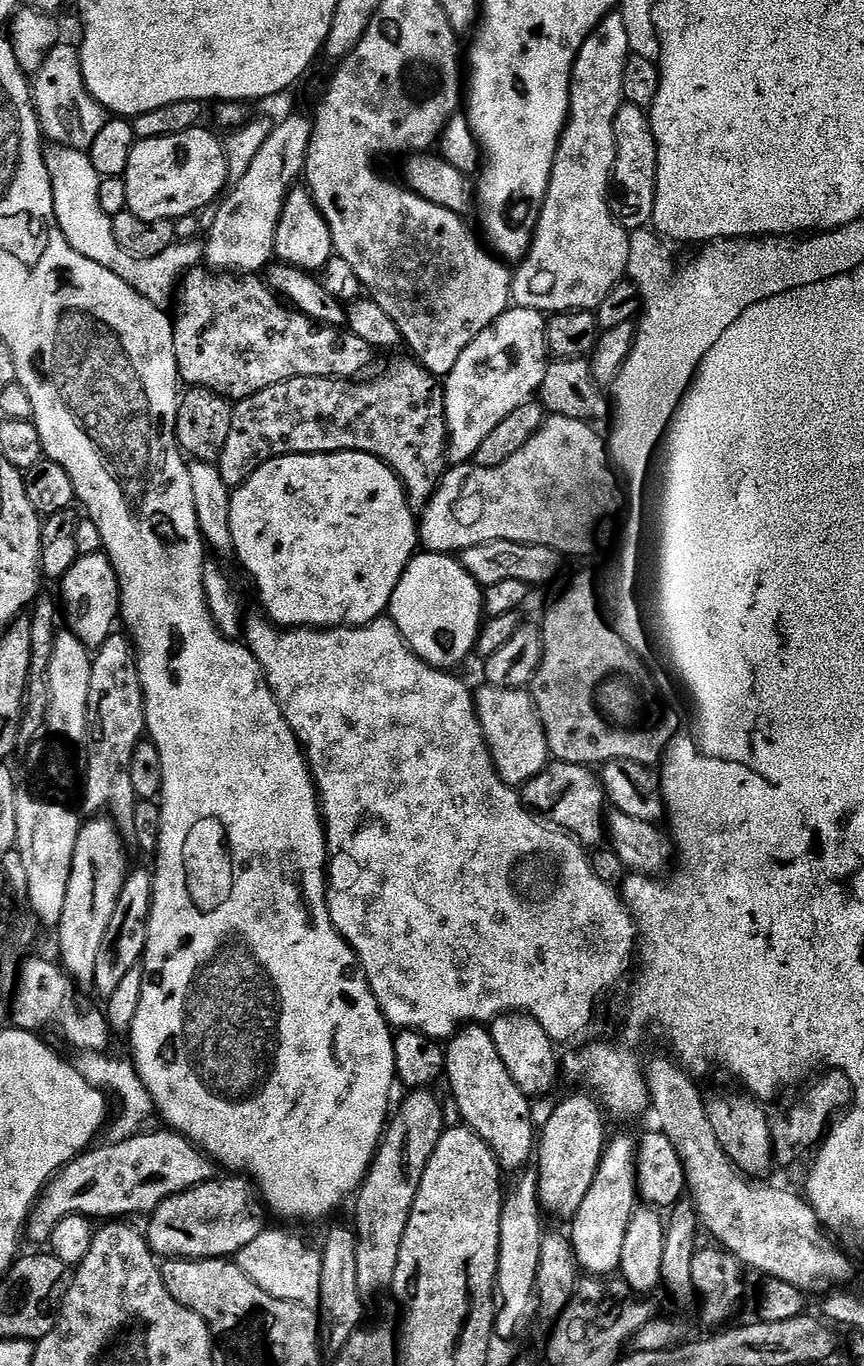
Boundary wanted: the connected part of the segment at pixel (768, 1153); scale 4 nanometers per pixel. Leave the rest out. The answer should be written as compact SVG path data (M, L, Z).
M744 1090L739 1091L724 1092L707 1101L710 1126L714 1129L714 1135L718 1137L722 1150L731 1158L738 1171L748 1178L764 1178L774 1168L770 1116L760 1109L760 1104L756 1101L759 1099L755 1095Z

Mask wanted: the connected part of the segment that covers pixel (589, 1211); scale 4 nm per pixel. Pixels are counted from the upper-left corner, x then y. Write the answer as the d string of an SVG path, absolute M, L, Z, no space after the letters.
M616 1136L613 1140L611 1137L605 1143L598 1174L594 1174L594 1182L590 1182L582 1206L578 1206L570 1221L572 1252L576 1255L577 1265L583 1271L585 1268L589 1277L608 1278L620 1267L622 1238L626 1236L626 1226L630 1226L632 1213L638 1207L636 1145L637 1141L628 1136Z

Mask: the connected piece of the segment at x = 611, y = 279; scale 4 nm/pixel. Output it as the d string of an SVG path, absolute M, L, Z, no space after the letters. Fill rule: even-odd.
M618 14L605 18L586 38L572 63L572 85L568 95L568 123L560 135L548 193L540 211L540 221L532 235L532 249L519 261L512 278L511 303L517 308L533 308L545 314L579 312L600 307L602 298L620 283L628 263L629 233L612 216L608 206L612 168L616 165L614 118L625 103L622 90L622 70L626 70L630 51L623 19Z

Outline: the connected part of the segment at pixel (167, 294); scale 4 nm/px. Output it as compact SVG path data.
M53 143L44 148L44 161L52 183L56 224L62 230L66 242L70 242L70 246L78 250L82 258L90 258L90 262L106 266L106 270L118 274L118 278L122 278L126 286L142 294L142 298L161 306L167 305L167 300L169 303L173 299L184 275L193 268L201 267L205 259L204 244L196 238L171 244L165 252L154 258L134 258L118 246L112 229L112 217L103 212L99 202L102 177L98 174L98 170L94 170L94 162L87 152Z

